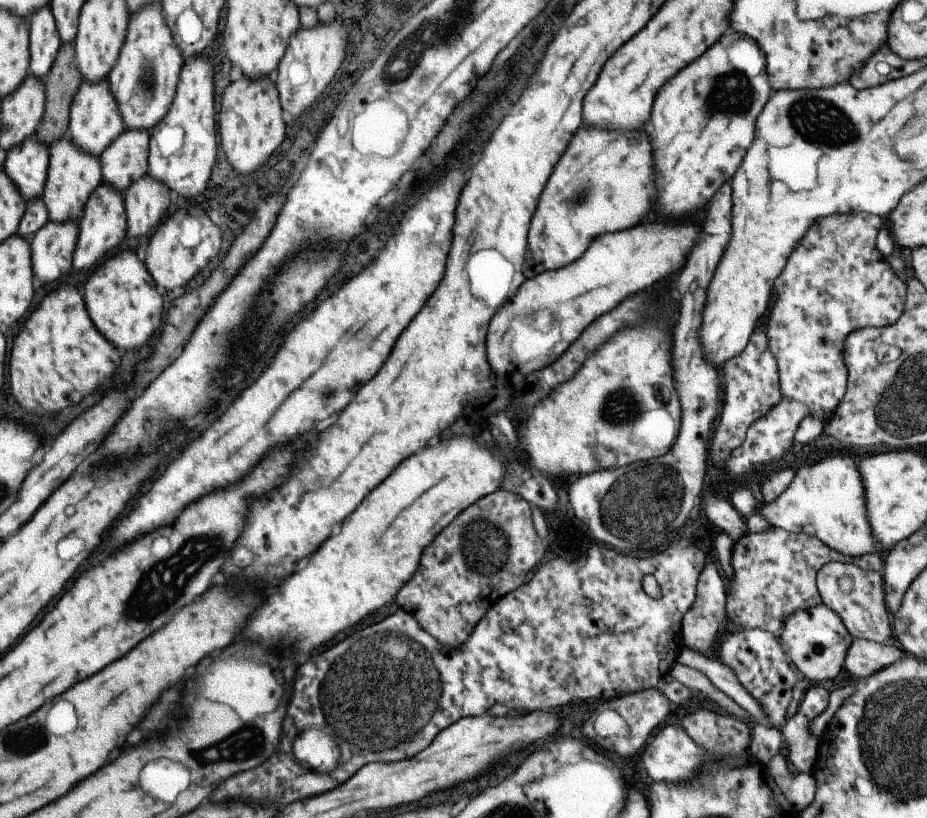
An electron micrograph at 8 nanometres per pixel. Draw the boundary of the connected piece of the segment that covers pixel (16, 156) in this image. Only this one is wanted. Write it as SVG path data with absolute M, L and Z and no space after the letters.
M32 135L6 152L3 171L26 202L42 196L49 160L48 147Z

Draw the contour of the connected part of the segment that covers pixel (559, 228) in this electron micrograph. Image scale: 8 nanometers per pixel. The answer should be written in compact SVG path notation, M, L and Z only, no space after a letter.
M595 128L577 130L555 164L531 218L523 268L525 278L545 270L545 264L553 262L555 270L573 262L597 234L635 226L649 212L649 204L653 202L651 148L641 130L629 134L625 130L621 134Z

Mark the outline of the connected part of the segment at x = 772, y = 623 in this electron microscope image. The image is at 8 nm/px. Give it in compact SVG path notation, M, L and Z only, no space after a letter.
M777 527L757 533L746 531L732 544L729 568L733 574L732 580L729 580L729 594L726 594L726 618L739 626L739 632L759 628L779 638L783 620L791 612L809 610L822 604L814 578L819 568L831 561L849 561L864 571L881 573L883 570L883 555L863 554L847 558L805 532L791 534Z

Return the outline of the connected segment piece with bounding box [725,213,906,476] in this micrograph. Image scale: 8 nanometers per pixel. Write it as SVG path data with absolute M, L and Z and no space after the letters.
M865 213L845 216L827 216L817 220L809 234L805 234L789 256L789 262L775 280L775 302L767 322L769 352L777 360L779 394L781 402L769 410L769 414L751 422L745 440L737 446L725 462L725 470L731 476L745 476L759 464L777 462L792 445L795 431L804 416L812 416L826 422L846 391L847 368L844 360L845 336L863 327L883 328L891 326L903 312L906 286L903 276L896 277L889 264L875 250L875 236L883 226L883 218Z

